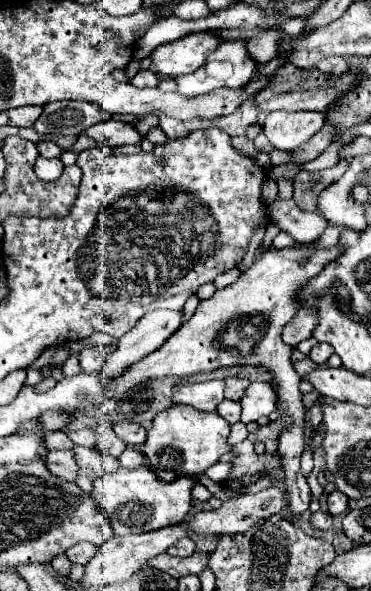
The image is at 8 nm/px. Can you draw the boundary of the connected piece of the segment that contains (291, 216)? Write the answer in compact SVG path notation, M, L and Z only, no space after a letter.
M294 200L272 202L268 208L270 208L272 220L276 220L278 226L282 230L286 230L298 244L318 240L322 236L322 232L328 228L328 222L324 222L324 218L320 218L320 214L300 210L294 204Z

